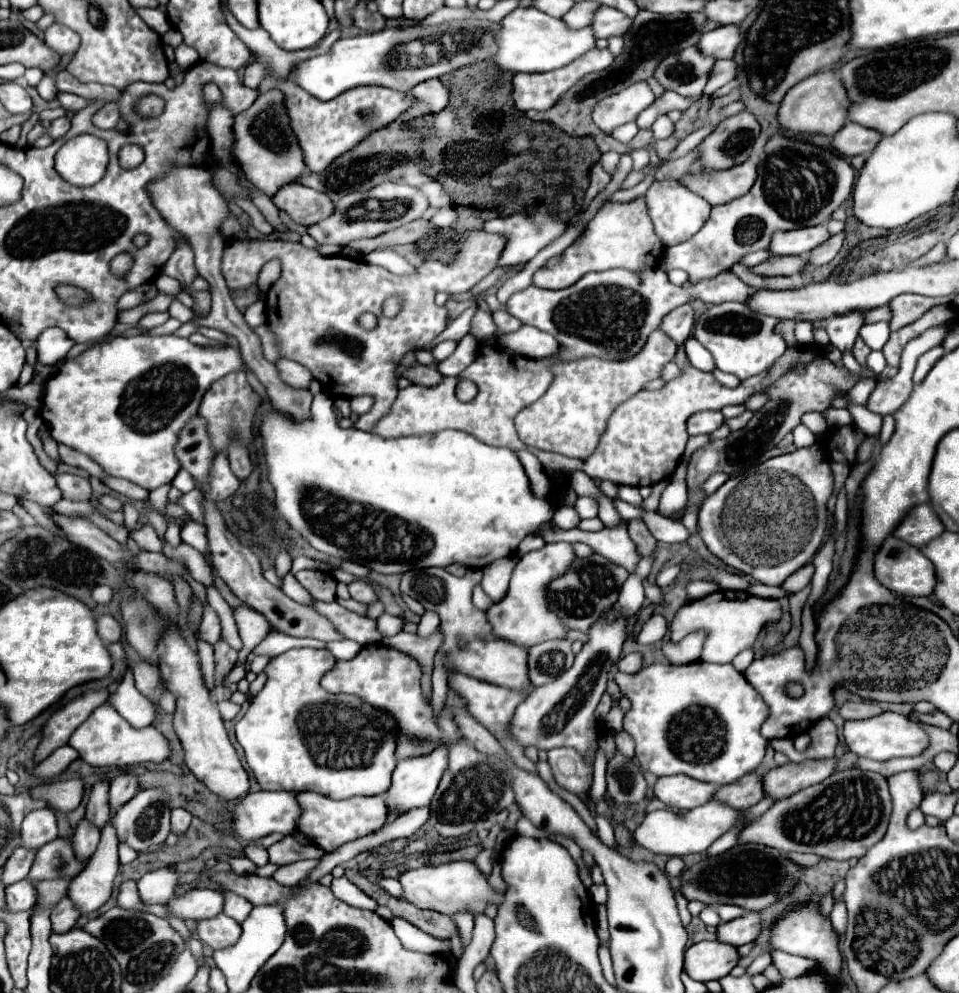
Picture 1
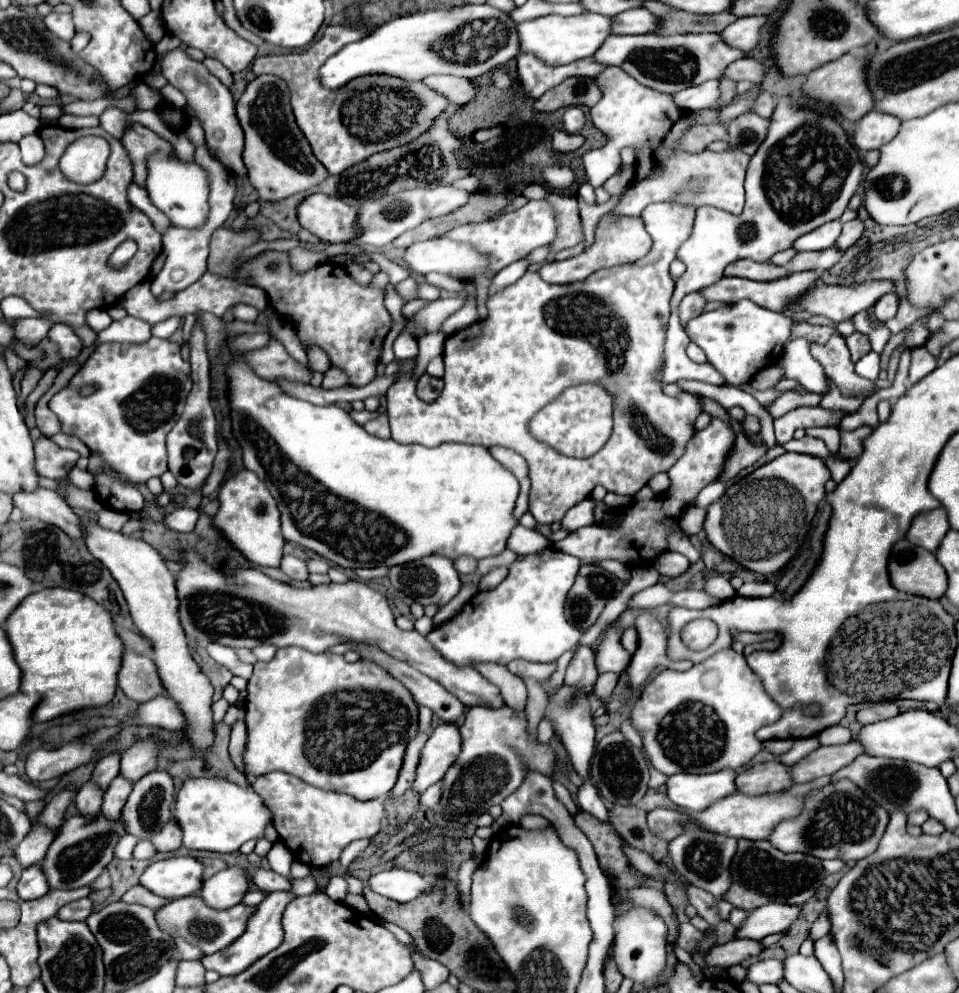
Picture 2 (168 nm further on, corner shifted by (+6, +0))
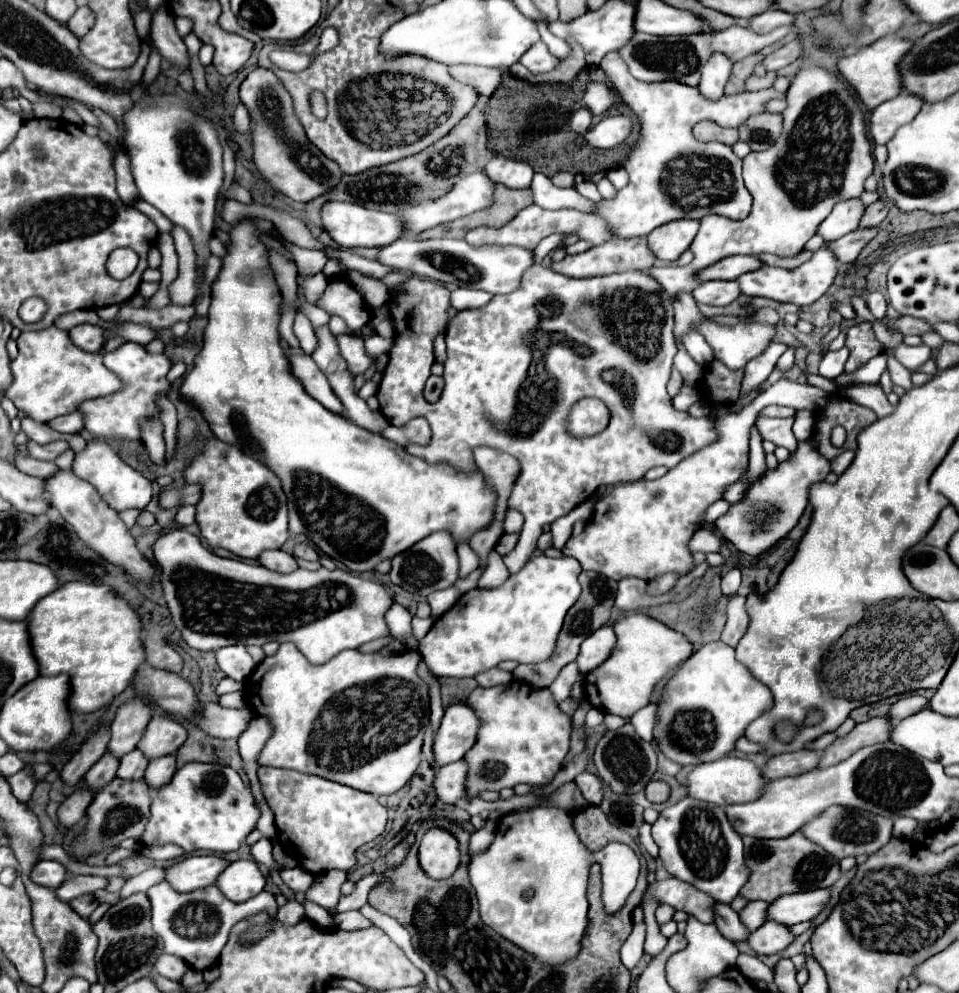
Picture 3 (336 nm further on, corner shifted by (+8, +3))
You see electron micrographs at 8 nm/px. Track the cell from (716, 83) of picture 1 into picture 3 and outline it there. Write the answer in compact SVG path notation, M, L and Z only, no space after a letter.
M794 40L794 42L786 44L786 46L782 46L780 50L768 54L766 58L762 58L760 64L762 64L768 72L774 72L774 70L780 70L780 68L792 64L792 62L800 56L800 52L802 52L802 44L800 44L798 40Z

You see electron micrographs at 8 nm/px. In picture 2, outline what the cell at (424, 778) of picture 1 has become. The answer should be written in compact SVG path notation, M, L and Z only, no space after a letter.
M454 723L438 725L432 731L430 739L426 741L426 747L422 749L414 789L418 793L424 793L432 783L440 781L448 771L448 767L460 755L460 749L462 749L462 735L458 731L458 725Z

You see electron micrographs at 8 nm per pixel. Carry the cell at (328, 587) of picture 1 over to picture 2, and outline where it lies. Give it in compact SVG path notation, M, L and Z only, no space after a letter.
M284 555L282 561L280 561L280 569L290 577L290 579L296 579L296 581L308 581L308 569L306 569L306 563L302 559L296 559L292 555Z

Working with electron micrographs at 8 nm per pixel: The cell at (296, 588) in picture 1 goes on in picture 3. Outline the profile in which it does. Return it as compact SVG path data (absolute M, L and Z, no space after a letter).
M218 438L208 440L204 446L204 452L192 462L190 468L184 472L186 484L200 482L202 488L202 500L196 506L196 522L200 526L202 538L208 542L210 548L224 548L234 552L240 558L258 558L262 550L280 548L288 538L288 508L286 508L286 496L282 492L280 480L258 460L246 456L236 446L230 446Z

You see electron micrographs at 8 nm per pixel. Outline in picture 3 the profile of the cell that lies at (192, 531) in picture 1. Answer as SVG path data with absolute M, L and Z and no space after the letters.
M180 506L176 516L174 516L174 522L178 526L190 526L190 524L196 524L196 506Z

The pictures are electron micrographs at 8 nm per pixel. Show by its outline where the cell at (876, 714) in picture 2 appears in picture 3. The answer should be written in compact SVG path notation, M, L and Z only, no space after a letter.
M906 696L906 698L898 700L898 702L894 702L894 704L890 706L890 710L888 710L886 716L890 716L890 720L900 722L900 720L904 720L904 718L910 716L910 714L920 712L920 710L926 706L926 702L928 702L928 700L922 698L922 696Z

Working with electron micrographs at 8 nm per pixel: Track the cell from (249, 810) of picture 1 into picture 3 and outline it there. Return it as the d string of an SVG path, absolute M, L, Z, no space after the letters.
M190 762L176 770L174 778L156 792L150 824L140 836L140 844L178 844L186 852L212 850L234 852L256 828L260 808L254 802L250 786L242 782L236 770L220 764Z

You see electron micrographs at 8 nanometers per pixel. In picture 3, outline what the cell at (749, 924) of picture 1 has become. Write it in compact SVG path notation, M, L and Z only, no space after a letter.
M812 890L812 892L798 892L794 896L782 896L782 900L774 900L774 904L766 910L768 922L778 924L798 924L812 920L828 902L828 890Z

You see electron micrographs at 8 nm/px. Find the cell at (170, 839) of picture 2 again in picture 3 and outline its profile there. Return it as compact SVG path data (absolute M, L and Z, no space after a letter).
M152 844L150 848L142 846L140 854L148 856L148 858L154 858L154 860L174 860L174 858L182 856L182 854L184 854L184 850L182 850L182 848L178 848L178 846L174 846L174 844L162 844L162 846Z

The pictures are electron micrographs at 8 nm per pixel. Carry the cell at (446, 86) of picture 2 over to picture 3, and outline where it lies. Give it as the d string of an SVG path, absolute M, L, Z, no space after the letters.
M450 66L450 76L462 84L476 88L480 98L488 100L494 90L502 83L502 74L506 70L486 68L486 66Z

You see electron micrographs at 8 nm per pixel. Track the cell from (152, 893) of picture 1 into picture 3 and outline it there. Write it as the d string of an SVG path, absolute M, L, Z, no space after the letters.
M190 856L164 868L164 872L166 882L176 892L192 892L214 884L226 866L228 862L218 856Z

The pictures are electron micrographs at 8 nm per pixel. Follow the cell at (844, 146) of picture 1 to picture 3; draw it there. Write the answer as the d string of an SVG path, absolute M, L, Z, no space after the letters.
M900 92L900 96L886 100L878 108L874 108L868 122L868 134L874 144L886 144L888 140L892 140L896 130L908 124L918 114L922 104L924 102L918 96Z

